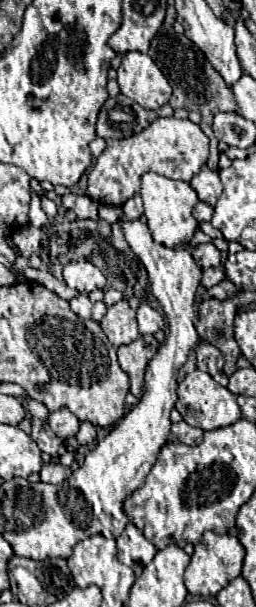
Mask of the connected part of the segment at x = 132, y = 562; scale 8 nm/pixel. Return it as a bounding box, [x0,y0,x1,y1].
[116,524,156,576]

